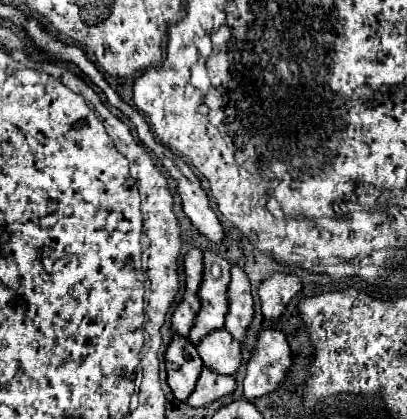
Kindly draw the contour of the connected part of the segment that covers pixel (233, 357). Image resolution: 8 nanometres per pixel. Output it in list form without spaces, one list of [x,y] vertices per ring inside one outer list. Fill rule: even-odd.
[[[214,330],[198,344],[198,354],[204,360],[204,366],[212,368],[218,374],[234,374],[240,366],[240,342],[226,330]]]

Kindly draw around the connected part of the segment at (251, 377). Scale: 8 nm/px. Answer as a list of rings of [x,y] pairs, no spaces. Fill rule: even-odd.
[[[262,328],[256,334],[256,346],[246,364],[244,396],[254,400],[270,394],[284,380],[292,364],[286,336],[276,328]]]

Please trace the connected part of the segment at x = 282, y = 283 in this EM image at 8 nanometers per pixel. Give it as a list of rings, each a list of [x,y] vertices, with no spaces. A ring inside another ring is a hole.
[[[274,272],[270,278],[266,278],[260,288],[260,304],[262,304],[262,314],[270,320],[278,320],[286,308],[286,304],[292,300],[302,290],[302,282],[296,274],[284,274],[284,272]]]

